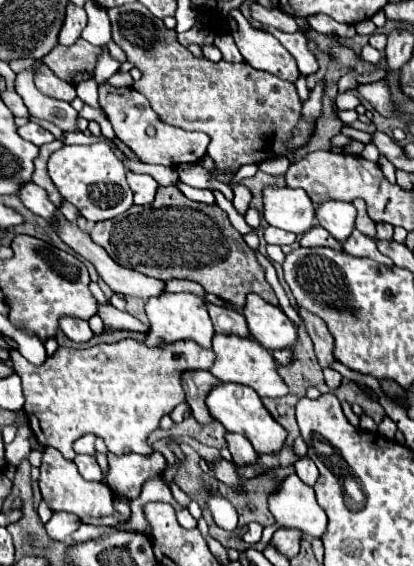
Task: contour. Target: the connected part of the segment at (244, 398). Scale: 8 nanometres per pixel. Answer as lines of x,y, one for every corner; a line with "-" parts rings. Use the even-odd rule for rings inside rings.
217,384
205,398
205,404
213,418
225,426
229,432
239,432
247,436
247,440
253,444
253,448
259,454
271,454
283,448
287,432
271,418
271,414
265,410
261,398
255,390
249,390
249,386
237,386
237,384

